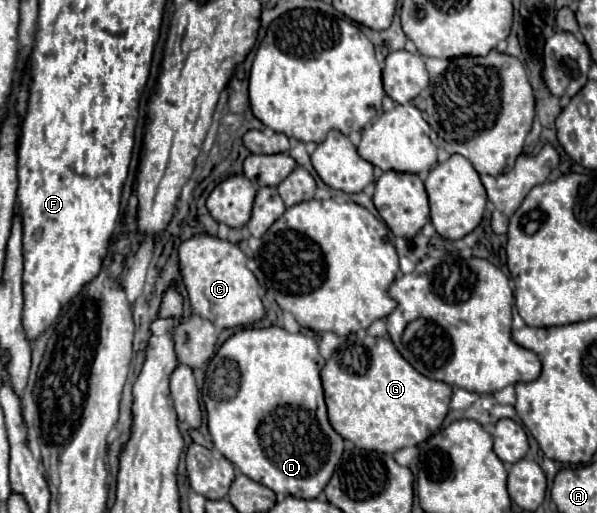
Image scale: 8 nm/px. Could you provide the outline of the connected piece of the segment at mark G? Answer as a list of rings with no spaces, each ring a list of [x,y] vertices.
[[[361,332],[357,334],[351,350],[353,350],[353,362],[349,366],[343,364],[343,354],[335,352],[333,358],[327,360],[325,368],[321,370],[327,414],[337,434],[341,434],[345,440],[351,440],[357,448],[393,454],[401,448],[421,444],[443,424],[453,394],[449,384],[419,374],[387,338],[373,338]]]

